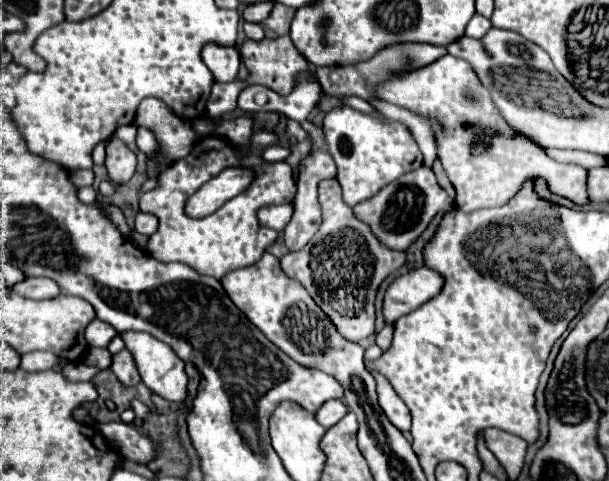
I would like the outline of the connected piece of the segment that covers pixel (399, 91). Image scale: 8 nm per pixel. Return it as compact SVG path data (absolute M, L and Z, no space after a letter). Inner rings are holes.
M447 54L429 66L409 74L401 74L381 84L377 88L377 94L385 102L407 108L423 118L429 118L437 140L439 160L449 180L453 180L457 192L455 204L459 210L473 212L481 208L503 206L521 190L523 182L527 180L535 182L539 178L547 182L547 188L553 194L569 198L579 206L589 204L589 194L587 194L589 172L581 166L561 164L549 158L539 142L509 128L509 124L501 120L501 112L497 112L489 90L481 84L481 80L477 80L477 74L473 74L473 68L467 60ZM469 92L473 94L473 100L467 98ZM477 128L483 128L489 134L481 136ZM477 144L479 146L483 144L485 150L473 152L473 146Z

